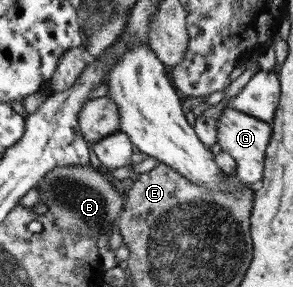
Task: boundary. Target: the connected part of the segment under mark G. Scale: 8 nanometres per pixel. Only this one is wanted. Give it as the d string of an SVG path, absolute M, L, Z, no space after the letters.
M227 106L216 122L216 142L220 150L227 152L235 161L234 175L247 185L261 180L265 149L270 139L271 129L268 123L243 114Z

